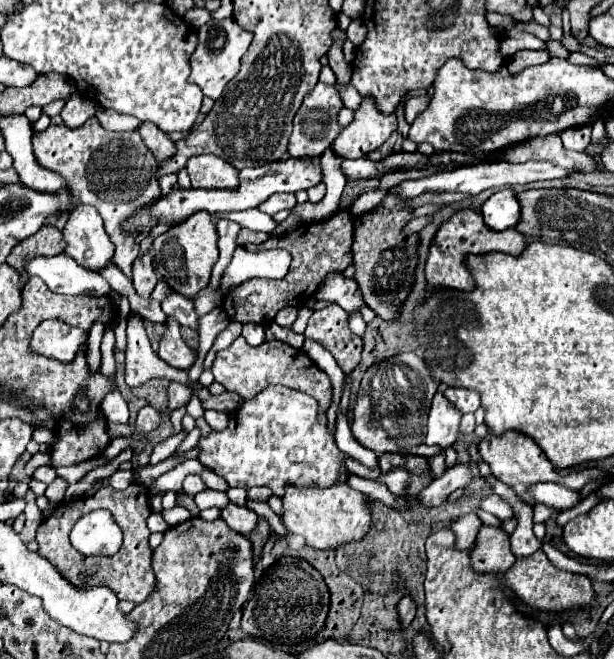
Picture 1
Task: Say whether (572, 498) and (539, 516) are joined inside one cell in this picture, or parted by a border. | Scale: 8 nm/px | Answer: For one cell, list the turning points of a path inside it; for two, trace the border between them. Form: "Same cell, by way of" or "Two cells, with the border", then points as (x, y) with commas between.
Two cells, with the border (536, 503), (545, 504), (545, 506), (556, 509), (557, 512)

